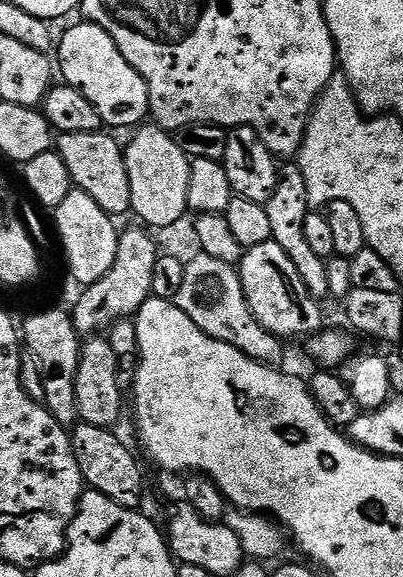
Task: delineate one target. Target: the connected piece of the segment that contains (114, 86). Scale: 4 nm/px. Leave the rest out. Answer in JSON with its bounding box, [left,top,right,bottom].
[58,21,150,128]

